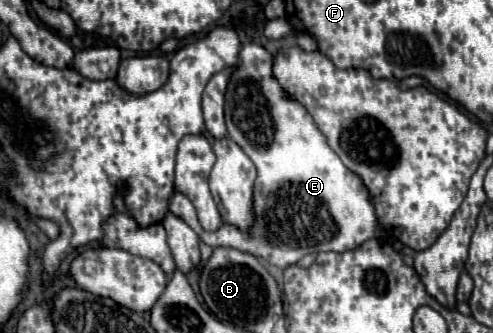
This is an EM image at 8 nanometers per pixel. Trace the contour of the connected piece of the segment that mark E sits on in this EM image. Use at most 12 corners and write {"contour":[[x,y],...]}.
{"contour":[[242,44],[228,138],[254,224],[196,232],[284,270],[380,224],[308,110]]}

